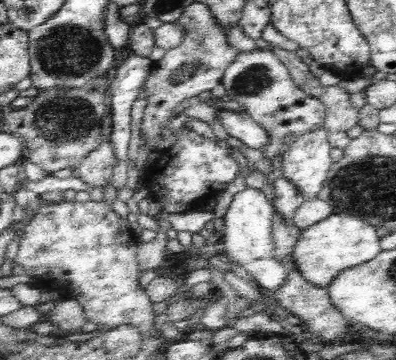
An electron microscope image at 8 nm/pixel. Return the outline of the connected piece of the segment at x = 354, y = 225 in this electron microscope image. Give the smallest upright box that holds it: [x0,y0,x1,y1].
[292,213,380,288]

